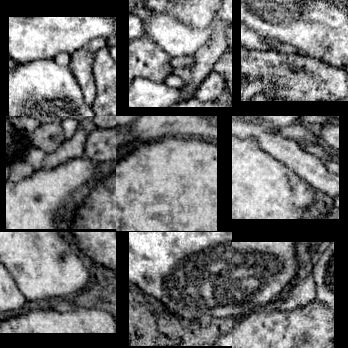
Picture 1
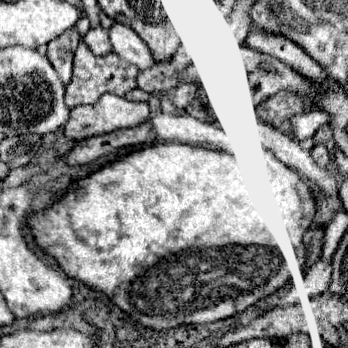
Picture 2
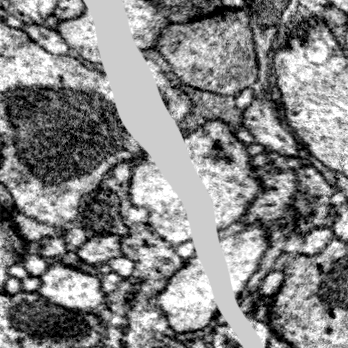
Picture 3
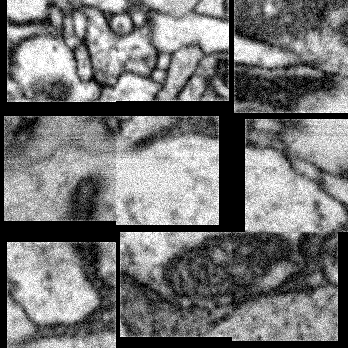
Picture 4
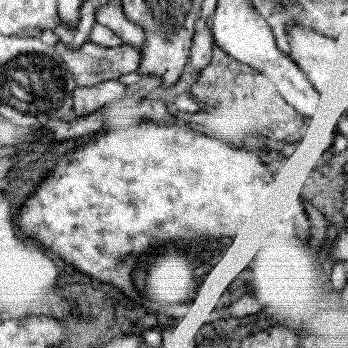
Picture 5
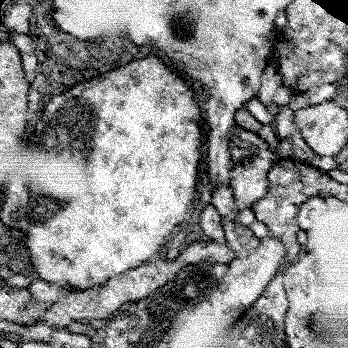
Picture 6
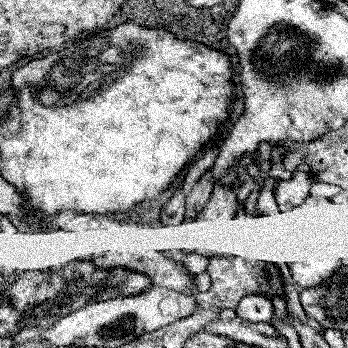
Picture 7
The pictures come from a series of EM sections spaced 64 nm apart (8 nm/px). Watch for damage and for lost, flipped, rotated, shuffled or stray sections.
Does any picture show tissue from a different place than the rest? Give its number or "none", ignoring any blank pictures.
3

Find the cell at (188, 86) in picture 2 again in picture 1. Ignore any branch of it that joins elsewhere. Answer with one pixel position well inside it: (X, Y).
(214, 85)

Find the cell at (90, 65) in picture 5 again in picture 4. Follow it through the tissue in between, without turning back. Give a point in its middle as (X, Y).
(114, 59)

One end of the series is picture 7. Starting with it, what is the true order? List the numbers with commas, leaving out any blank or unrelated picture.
7, 6, 4, 1, 2, 5

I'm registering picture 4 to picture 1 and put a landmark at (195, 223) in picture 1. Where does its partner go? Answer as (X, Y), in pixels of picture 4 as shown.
(198, 218)

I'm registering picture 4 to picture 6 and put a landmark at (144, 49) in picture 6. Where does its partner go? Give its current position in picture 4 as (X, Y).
(101, 284)

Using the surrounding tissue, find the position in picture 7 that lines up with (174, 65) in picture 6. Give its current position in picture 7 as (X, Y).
(245, 73)

